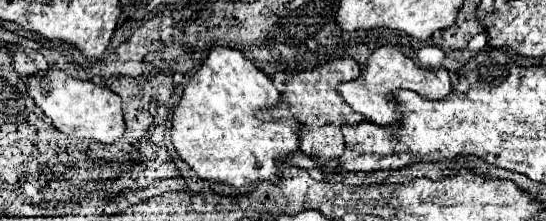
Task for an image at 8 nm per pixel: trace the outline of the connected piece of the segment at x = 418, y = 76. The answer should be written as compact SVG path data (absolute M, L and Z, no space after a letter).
M382 46L370 54L368 62L364 64L362 76L352 82L342 82L338 86L338 94L344 96L344 100L352 106L352 110L362 114L366 120L372 120L378 126L390 128L394 122L400 120L398 118L400 114L396 112L398 106L392 102L392 92L396 88L414 90L428 100L442 100L450 94L452 82L450 82L450 74L446 68L424 70L414 60L410 60L398 46Z

